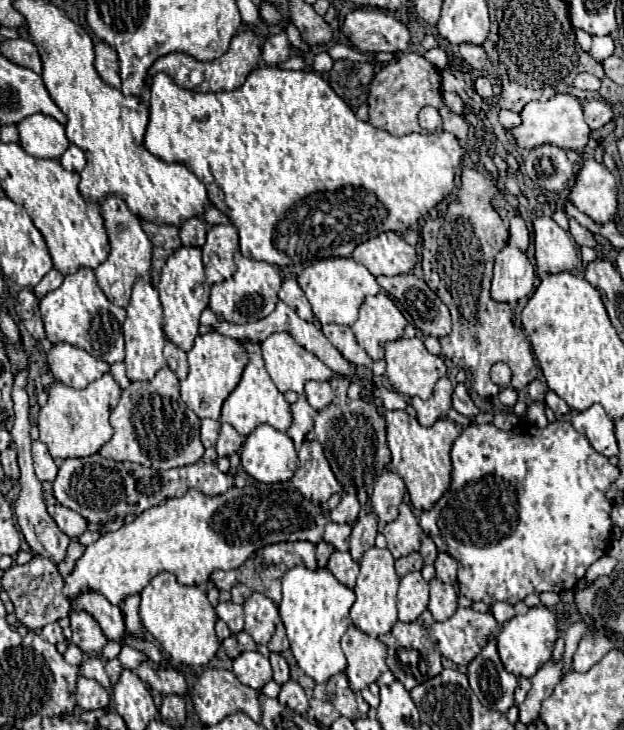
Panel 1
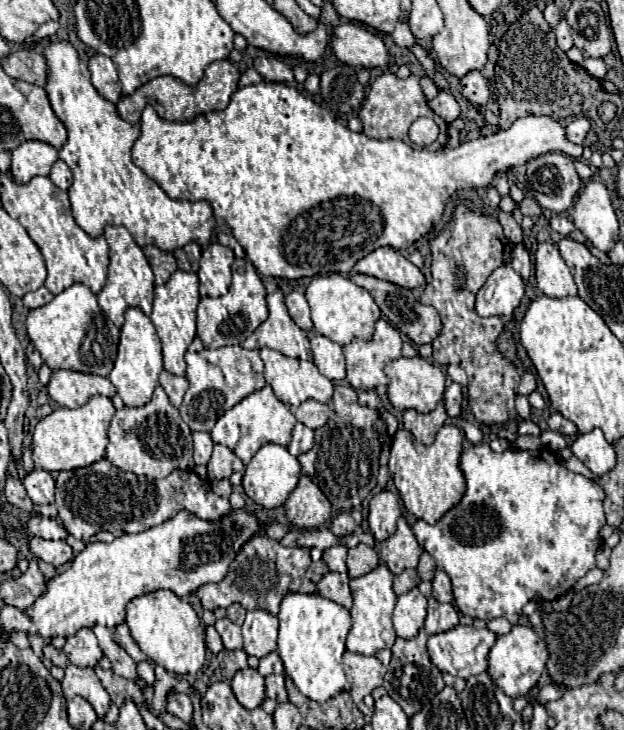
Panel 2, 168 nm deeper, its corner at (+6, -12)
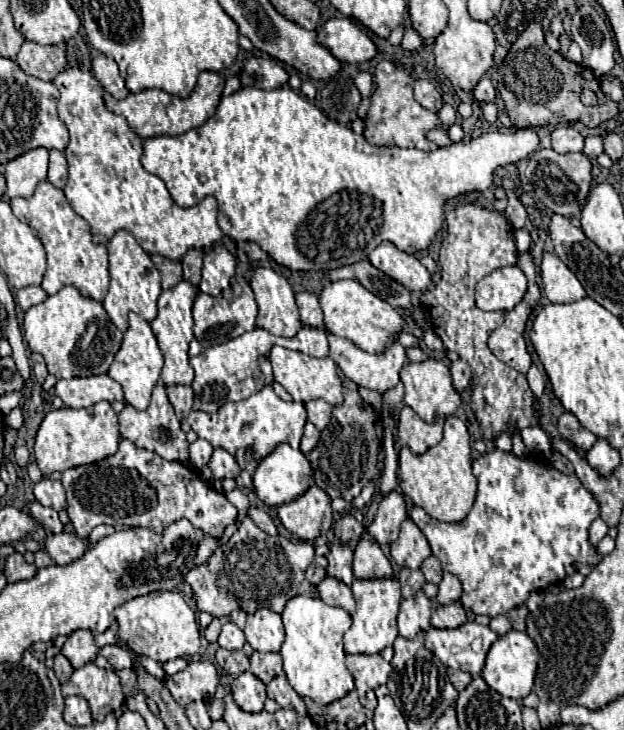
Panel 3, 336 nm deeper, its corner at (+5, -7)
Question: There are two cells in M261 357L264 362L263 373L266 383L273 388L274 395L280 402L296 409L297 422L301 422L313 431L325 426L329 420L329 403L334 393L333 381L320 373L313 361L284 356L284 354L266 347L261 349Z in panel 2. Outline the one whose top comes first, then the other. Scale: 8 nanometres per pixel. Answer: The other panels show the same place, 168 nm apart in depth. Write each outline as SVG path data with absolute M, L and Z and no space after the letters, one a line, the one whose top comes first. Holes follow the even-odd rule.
M266 347L261 349L261 357L264 362L263 373L266 383L273 388L274 395L280 402L289 405L293 409L297 409L300 403L309 399L317 400L322 404L330 403L334 393L334 383L320 373L313 361L298 360L298 358L284 356L284 354Z
M309 399L299 404L295 410L295 415L297 422L301 422L307 428L316 431L321 426L325 426L329 420L329 404Z

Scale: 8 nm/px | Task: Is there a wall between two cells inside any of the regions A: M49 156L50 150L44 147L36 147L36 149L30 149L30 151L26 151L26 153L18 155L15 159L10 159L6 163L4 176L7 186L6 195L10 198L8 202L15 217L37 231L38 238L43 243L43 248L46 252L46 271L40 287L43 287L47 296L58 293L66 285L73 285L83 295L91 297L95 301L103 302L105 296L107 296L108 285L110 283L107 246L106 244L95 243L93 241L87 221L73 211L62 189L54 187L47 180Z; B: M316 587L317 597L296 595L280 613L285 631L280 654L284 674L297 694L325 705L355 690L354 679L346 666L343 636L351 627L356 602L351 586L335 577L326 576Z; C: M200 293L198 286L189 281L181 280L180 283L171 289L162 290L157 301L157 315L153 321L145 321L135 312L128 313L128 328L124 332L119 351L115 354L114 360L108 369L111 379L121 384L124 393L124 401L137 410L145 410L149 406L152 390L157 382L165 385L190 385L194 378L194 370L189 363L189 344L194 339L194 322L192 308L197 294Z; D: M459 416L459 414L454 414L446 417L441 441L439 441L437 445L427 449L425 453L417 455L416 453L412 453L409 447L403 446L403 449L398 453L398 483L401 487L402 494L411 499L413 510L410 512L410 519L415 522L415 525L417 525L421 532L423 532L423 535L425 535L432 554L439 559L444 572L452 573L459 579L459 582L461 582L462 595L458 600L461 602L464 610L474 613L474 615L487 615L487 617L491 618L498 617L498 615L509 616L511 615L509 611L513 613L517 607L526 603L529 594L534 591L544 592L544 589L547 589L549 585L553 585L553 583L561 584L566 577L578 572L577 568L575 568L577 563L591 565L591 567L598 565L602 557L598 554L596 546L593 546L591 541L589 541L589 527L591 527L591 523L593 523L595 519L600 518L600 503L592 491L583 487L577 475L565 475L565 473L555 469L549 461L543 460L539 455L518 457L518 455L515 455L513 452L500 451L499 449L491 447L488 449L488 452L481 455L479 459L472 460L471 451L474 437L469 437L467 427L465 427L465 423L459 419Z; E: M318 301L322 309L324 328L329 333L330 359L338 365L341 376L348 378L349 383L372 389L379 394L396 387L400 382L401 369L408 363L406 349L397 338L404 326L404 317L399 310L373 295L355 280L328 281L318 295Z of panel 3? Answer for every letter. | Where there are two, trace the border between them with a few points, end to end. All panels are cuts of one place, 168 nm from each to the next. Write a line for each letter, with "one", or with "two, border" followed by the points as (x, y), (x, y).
A: two, border (46, 178), (36, 185), (29, 196), (10, 198)
B: two, border (317, 596), (328, 604), (341, 606), (351, 614)
C: two, border (150, 322), (152, 332), (163, 358), (159, 376), (161, 380)
D: two, border (472, 460), (476, 493), (463, 518), (456, 522), (443, 522), (420, 506), (413, 506)
E: two, border (329, 334), (343, 336), (372, 353), (379, 353), (396, 337)

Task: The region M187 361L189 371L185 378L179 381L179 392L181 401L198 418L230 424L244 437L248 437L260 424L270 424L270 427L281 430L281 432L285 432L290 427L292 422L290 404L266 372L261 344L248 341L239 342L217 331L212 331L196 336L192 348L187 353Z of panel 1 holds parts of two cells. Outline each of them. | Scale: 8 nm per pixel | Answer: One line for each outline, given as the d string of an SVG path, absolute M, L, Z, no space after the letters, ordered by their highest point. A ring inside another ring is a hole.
M217 331L208 332L202 336L197 335L192 348L187 353L187 361L188 374L179 381L181 401L198 418L219 421L223 403L240 382L243 369L248 363L248 357L242 349L241 342L229 336L223 336Z
M243 341L241 345L248 357L248 363L243 369L240 382L223 403L219 422L230 424L244 437L248 437L260 424L270 424L270 427L285 432L292 422L290 404L266 372L261 344Z

